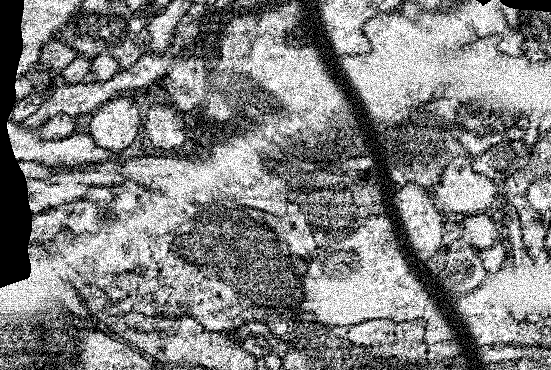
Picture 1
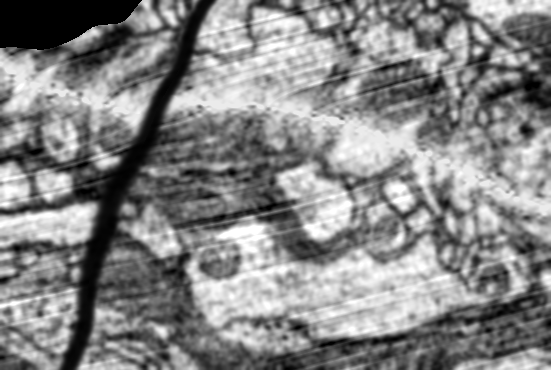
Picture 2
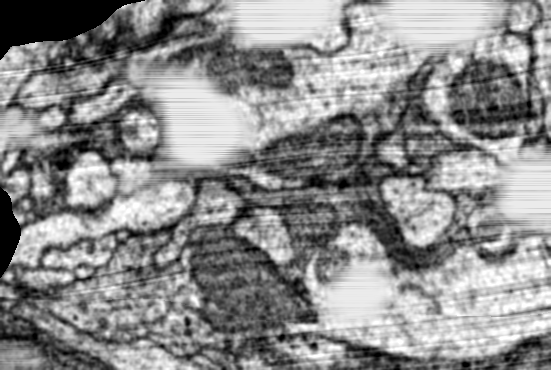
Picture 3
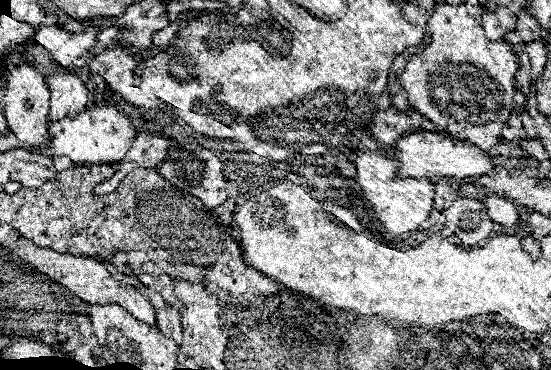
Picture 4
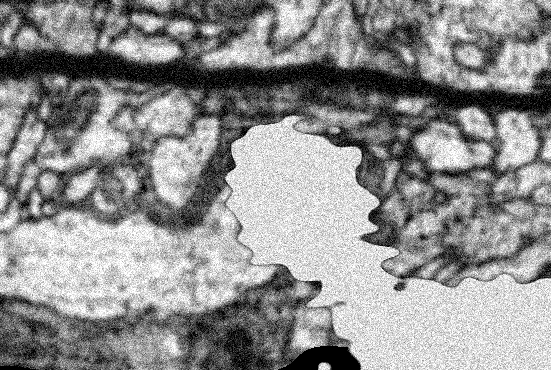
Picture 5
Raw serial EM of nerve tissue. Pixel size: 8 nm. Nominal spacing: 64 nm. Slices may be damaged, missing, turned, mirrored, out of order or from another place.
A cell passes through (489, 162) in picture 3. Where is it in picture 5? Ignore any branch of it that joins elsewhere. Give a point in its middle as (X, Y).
(169, 114)

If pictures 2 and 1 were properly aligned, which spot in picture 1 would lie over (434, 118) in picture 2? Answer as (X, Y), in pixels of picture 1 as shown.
(508, 145)

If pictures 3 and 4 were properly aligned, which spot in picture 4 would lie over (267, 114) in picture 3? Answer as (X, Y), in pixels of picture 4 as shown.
(254, 75)

